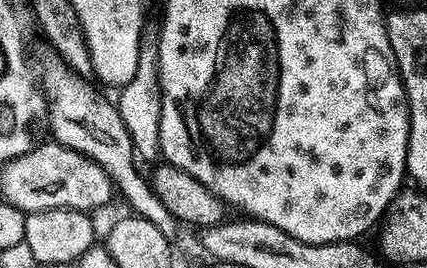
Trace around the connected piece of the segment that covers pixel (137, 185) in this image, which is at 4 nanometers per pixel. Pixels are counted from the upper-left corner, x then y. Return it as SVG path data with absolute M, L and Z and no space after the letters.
M70 77L70 80L62 81L58 86L45 87L47 95L47 125L50 134L54 136L57 145L63 149L74 150L81 156L90 158L94 163L100 164L116 185L131 210L137 217L148 220L156 225L160 234L166 239L177 239L180 224L161 204L155 192L151 189L149 181L142 178L134 164L136 151L131 144L124 122L120 120L117 107L104 100L94 97L90 82L79 77Z

